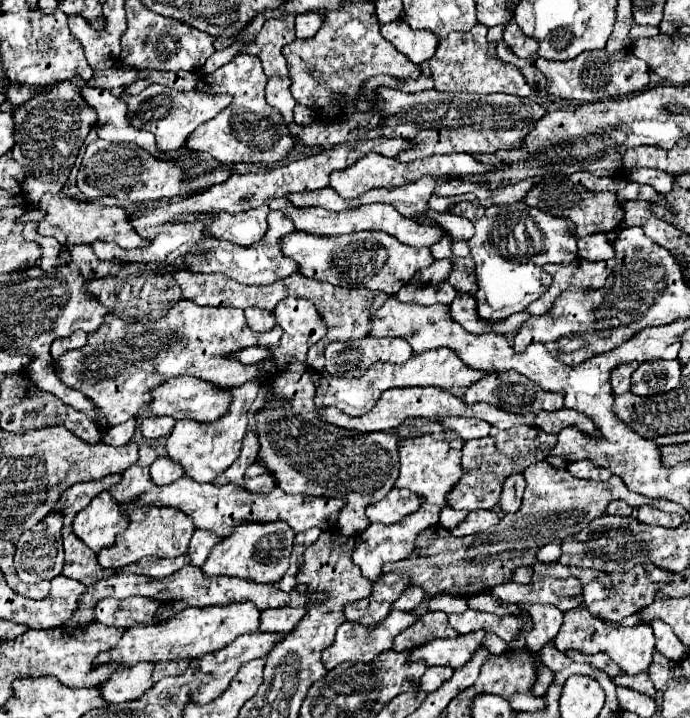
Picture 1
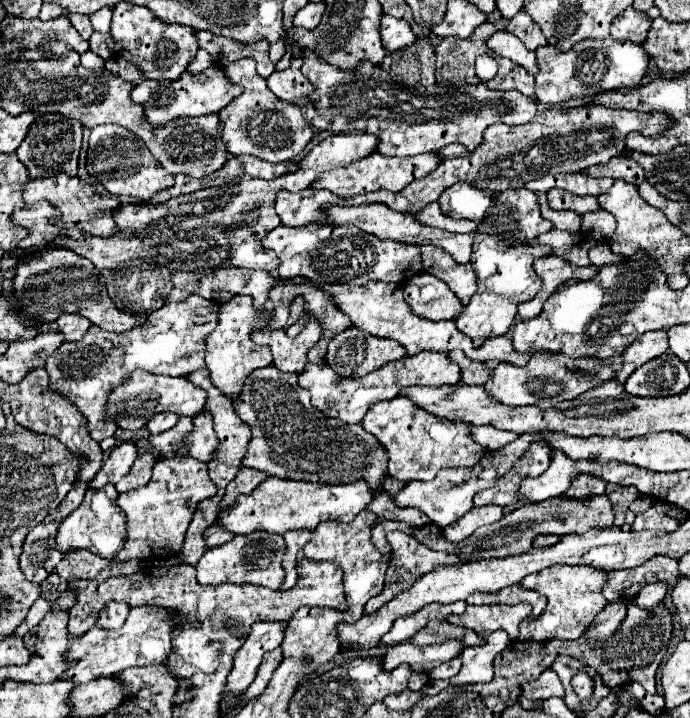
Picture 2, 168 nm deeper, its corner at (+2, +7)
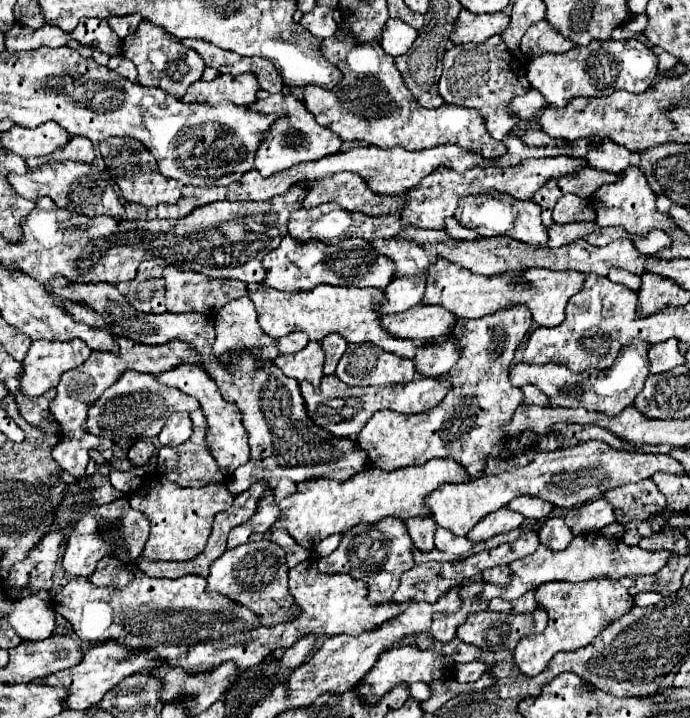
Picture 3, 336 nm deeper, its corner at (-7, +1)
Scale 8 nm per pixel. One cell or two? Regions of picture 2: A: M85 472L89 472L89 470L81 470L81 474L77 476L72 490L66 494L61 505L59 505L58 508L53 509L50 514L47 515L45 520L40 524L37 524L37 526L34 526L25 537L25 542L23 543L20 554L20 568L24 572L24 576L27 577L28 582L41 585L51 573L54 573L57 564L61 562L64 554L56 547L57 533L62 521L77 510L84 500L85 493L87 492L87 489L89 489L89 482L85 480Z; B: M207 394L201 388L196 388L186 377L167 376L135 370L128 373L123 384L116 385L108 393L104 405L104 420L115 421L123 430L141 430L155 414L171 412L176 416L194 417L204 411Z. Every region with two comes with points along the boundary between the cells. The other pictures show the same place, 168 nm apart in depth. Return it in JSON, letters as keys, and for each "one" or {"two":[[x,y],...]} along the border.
{"A":"one","B":"one"}

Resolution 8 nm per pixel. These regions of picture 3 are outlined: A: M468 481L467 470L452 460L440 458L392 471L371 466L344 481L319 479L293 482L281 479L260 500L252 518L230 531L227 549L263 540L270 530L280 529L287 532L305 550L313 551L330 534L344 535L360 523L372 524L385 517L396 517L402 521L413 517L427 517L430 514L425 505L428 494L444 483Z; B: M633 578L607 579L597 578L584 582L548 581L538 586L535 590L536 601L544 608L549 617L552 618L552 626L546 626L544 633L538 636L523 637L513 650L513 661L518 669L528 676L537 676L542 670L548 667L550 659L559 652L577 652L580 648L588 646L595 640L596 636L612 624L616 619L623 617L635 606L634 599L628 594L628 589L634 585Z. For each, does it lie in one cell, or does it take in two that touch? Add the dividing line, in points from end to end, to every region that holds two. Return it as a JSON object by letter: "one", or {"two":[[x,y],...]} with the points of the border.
{"A":{"two":[[272,488],[272,499],[274,505],[279,510],[279,515],[270,529]]},"B":"one"}

